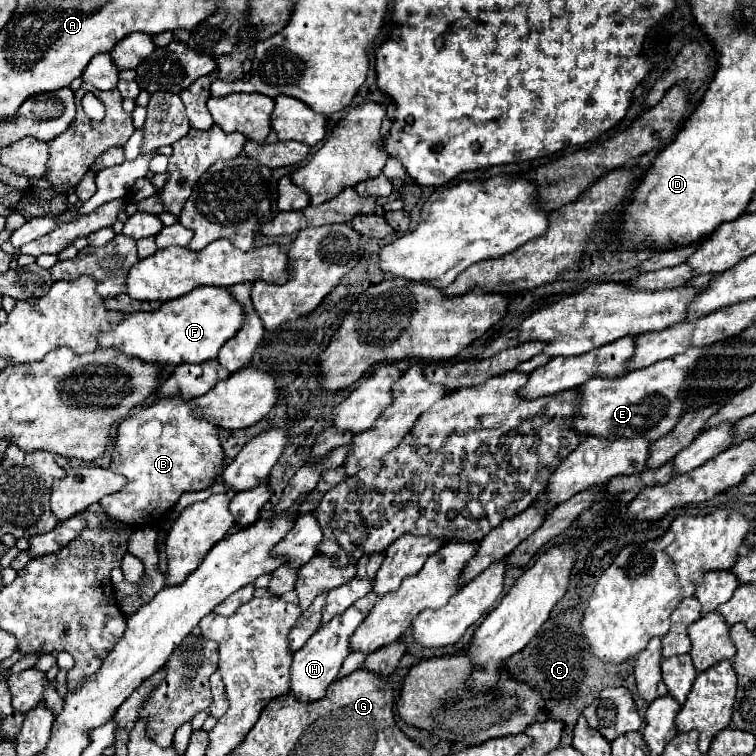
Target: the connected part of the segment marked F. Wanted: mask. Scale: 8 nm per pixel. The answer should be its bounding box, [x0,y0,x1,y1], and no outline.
[98,286,244,364]

